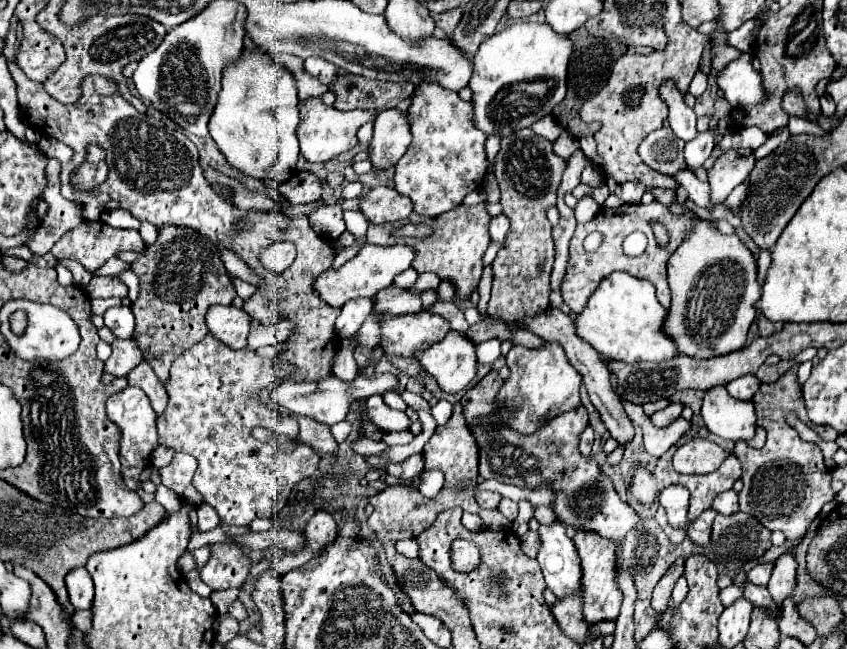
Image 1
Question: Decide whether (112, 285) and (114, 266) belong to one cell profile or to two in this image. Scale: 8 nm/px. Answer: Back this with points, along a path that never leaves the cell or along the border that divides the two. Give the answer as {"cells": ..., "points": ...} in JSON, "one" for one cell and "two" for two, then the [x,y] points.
{"cells":"two","points":[[93,276],[119,276]]}

